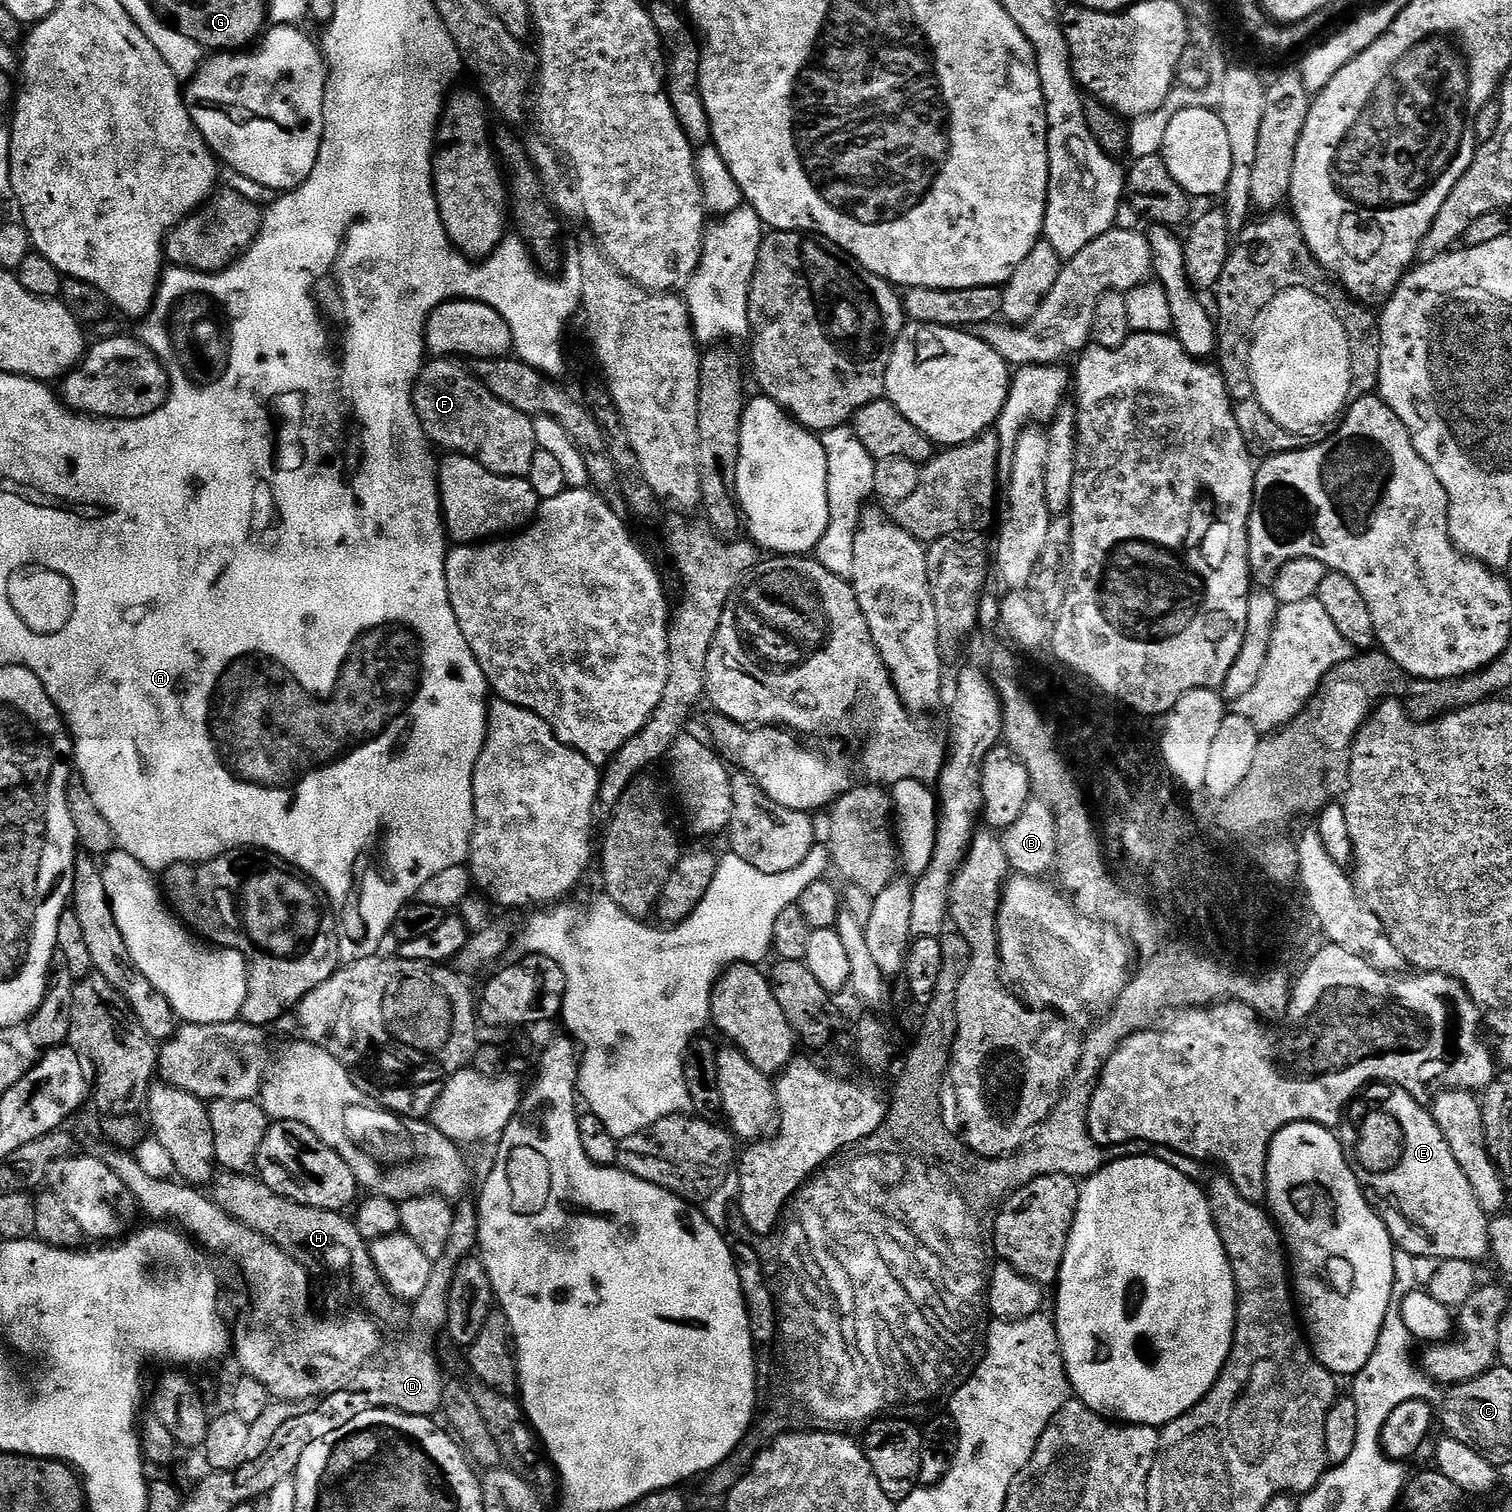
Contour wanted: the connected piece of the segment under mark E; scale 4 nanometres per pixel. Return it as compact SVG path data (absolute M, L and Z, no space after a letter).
M1370 1084L1348 1105L1338 1135L1352 1163L1352 1173L1365 1193L1385 1200L1410 1227L1420 1231L1420 1236L1397 1235L1397 1249L1415 1258L1425 1256L1431 1262L1480 1262L1489 1255L1489 1213L1478 1206L1462 1166L1458 1166L1442 1130L1438 1130L1438 1122L1425 1105L1393 1084Z

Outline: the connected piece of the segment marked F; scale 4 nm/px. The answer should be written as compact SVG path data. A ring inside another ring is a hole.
M432 358L420 370L412 389L412 403L416 406L416 417L420 419L420 426L424 429L425 436L437 449L445 448L448 454L459 454L474 458L482 466L500 476L527 477L530 466L534 462L534 454L538 451L536 435L532 425L533 417L514 410L514 406L506 406L475 375L472 376L455 359Z

